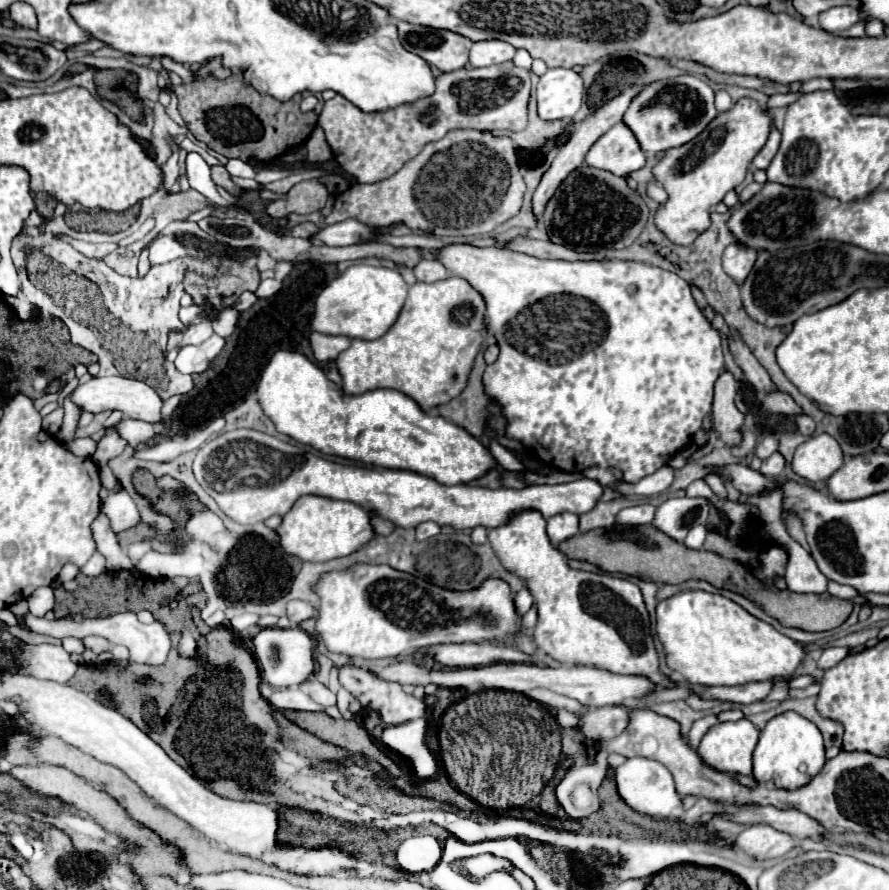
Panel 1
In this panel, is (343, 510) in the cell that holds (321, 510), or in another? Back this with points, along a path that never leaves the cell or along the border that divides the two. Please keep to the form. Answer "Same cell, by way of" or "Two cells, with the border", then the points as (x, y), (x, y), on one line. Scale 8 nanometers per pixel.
Same cell, by way of (332, 511)

